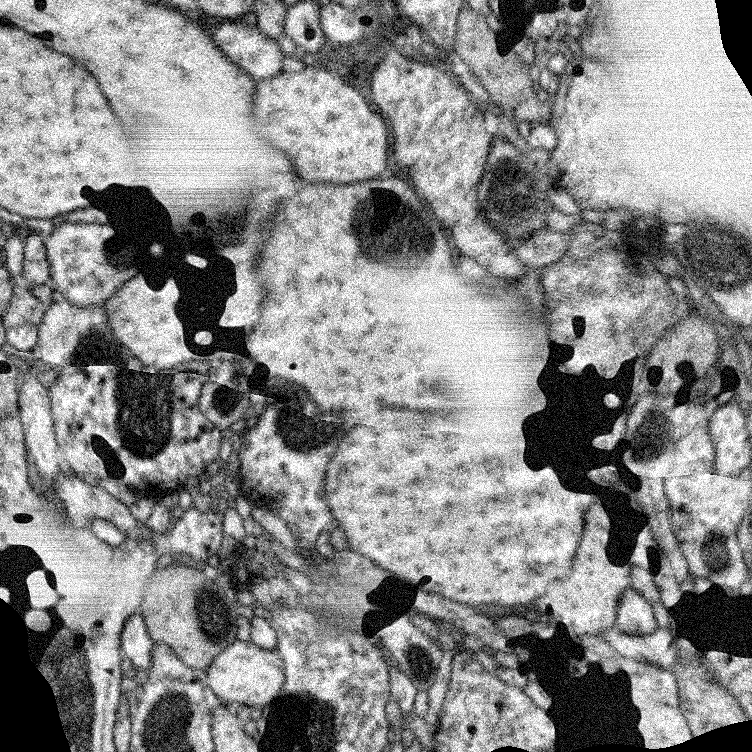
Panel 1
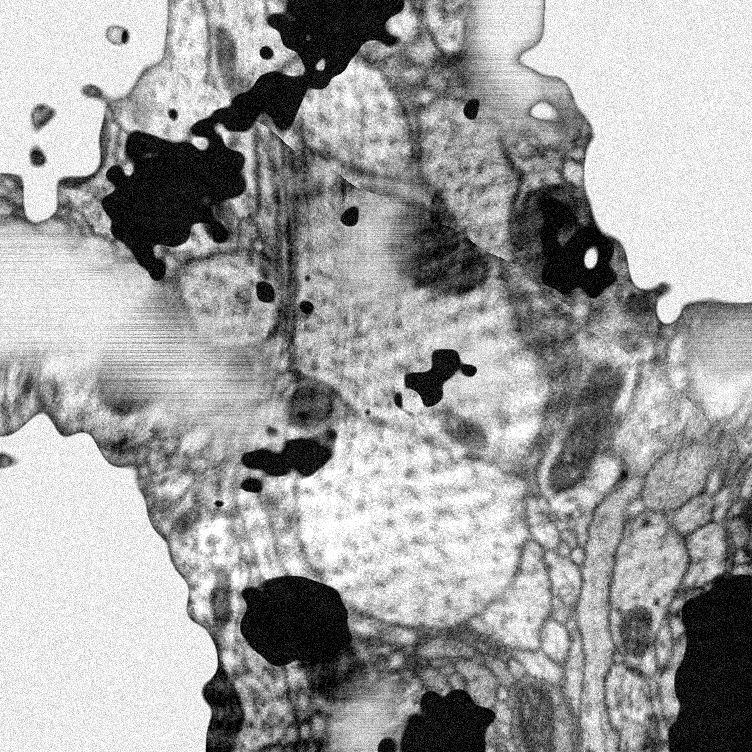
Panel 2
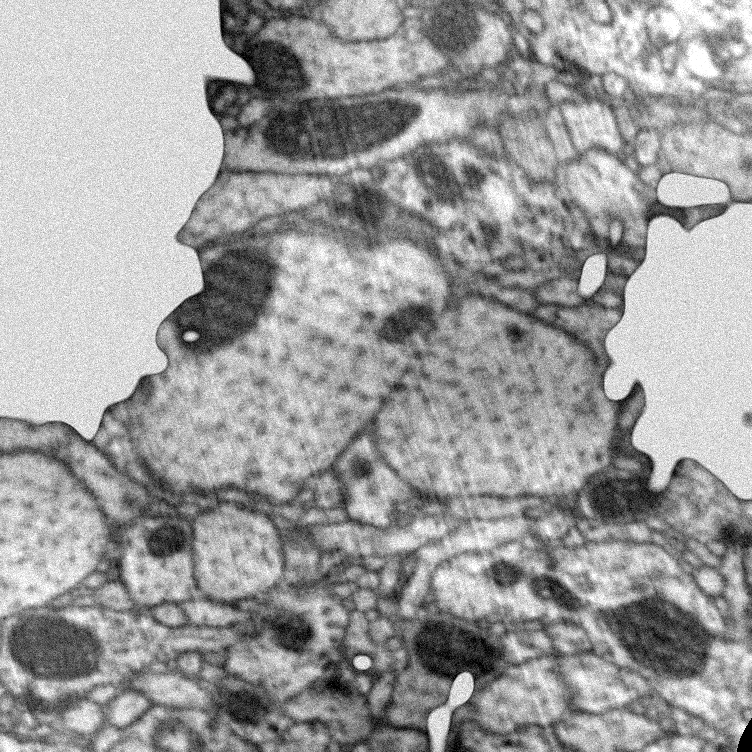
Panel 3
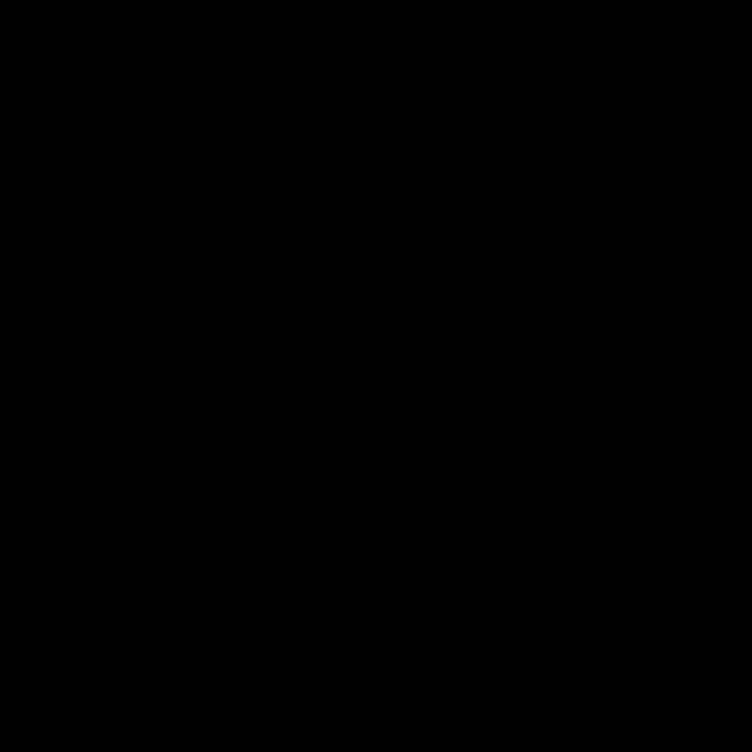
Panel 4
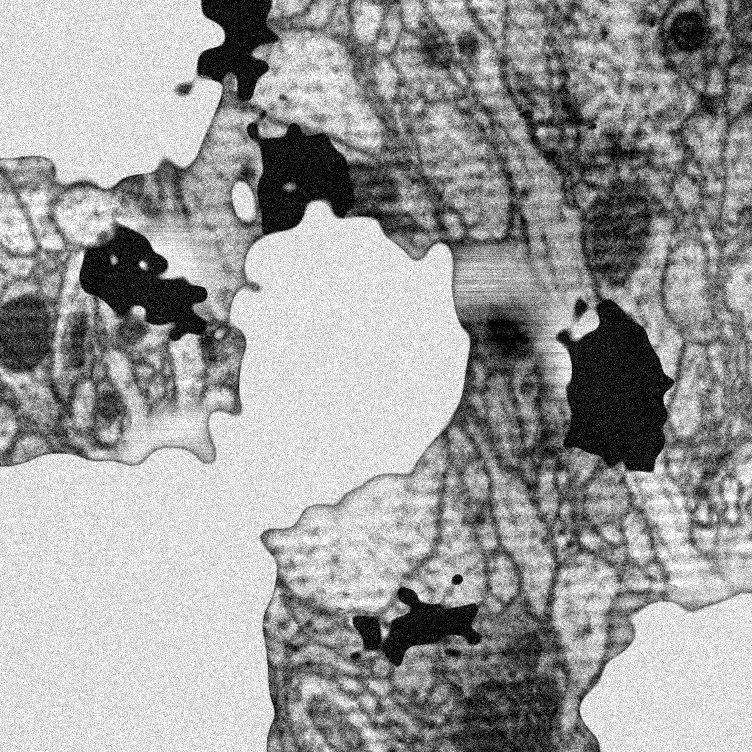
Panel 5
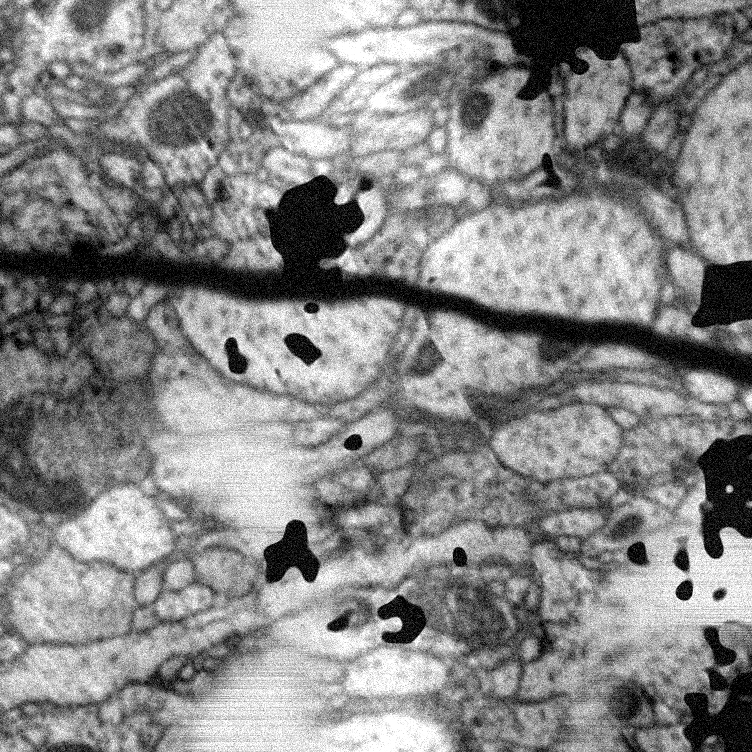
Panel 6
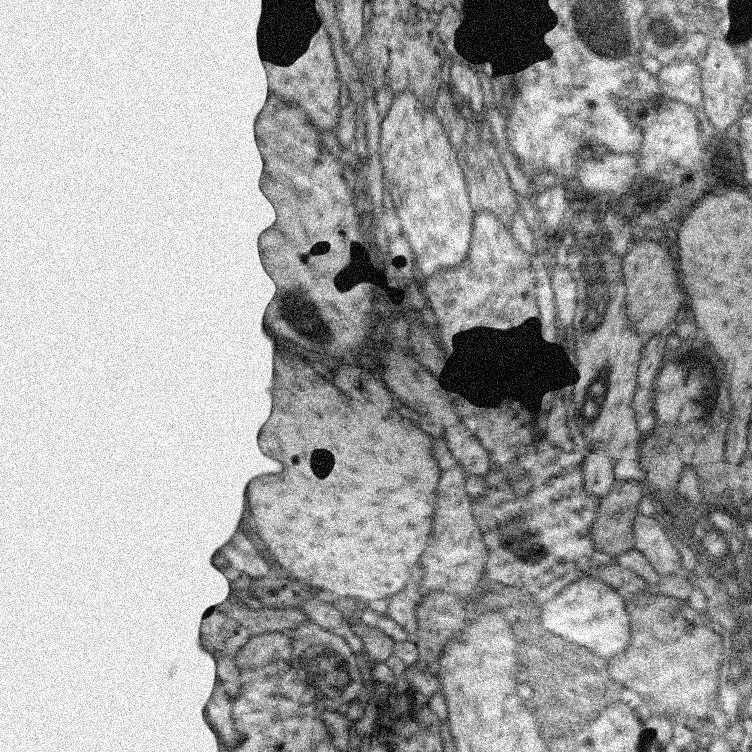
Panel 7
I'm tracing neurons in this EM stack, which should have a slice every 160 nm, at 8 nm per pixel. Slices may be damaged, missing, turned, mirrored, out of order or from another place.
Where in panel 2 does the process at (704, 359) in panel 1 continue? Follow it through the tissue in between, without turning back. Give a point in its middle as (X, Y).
(675, 479)

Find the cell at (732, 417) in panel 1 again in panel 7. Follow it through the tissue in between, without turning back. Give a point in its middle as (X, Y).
(652, 542)

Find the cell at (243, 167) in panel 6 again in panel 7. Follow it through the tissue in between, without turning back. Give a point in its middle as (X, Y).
(269, 620)

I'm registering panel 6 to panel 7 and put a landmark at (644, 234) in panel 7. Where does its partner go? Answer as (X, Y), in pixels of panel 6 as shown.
(449, 659)

